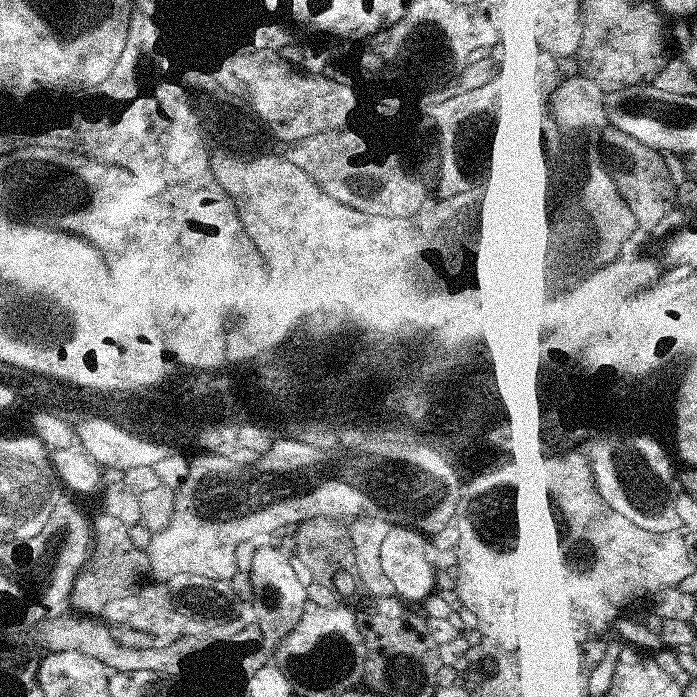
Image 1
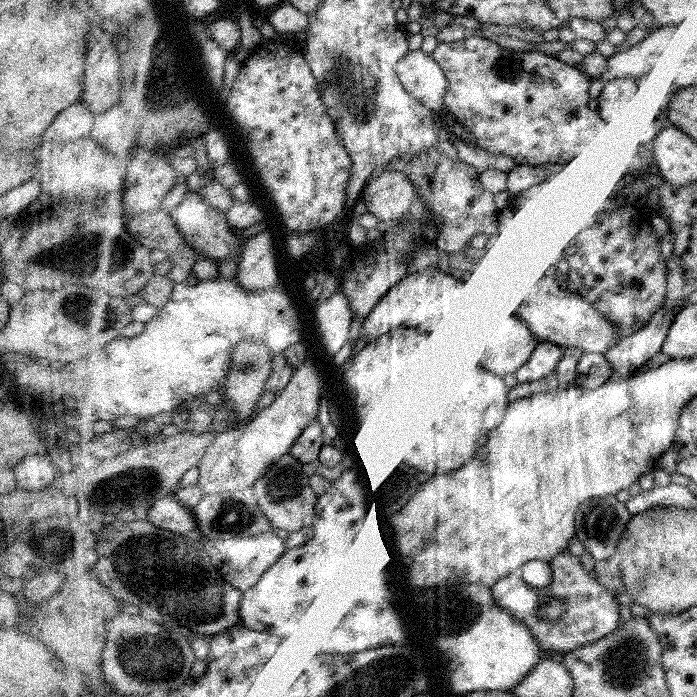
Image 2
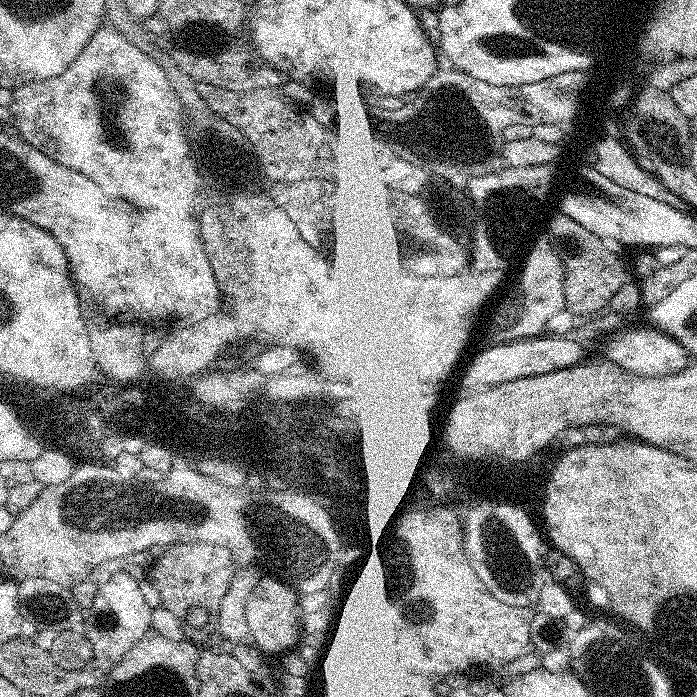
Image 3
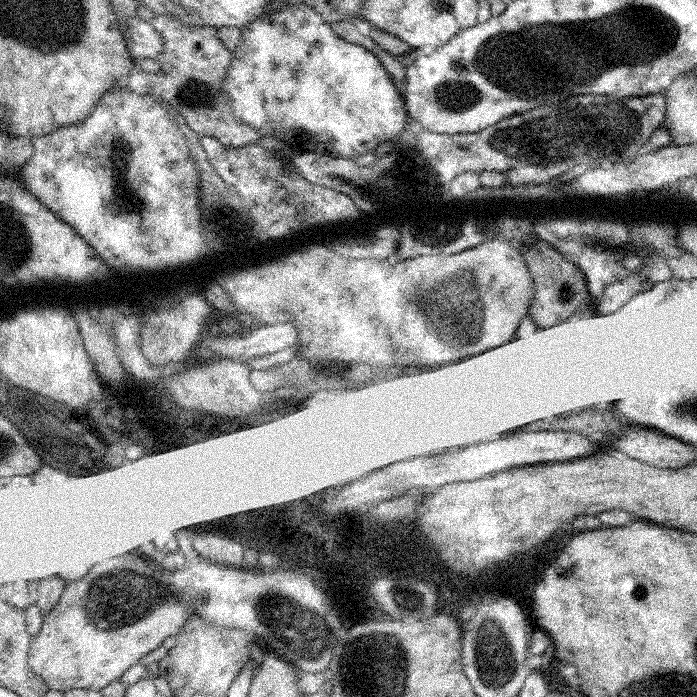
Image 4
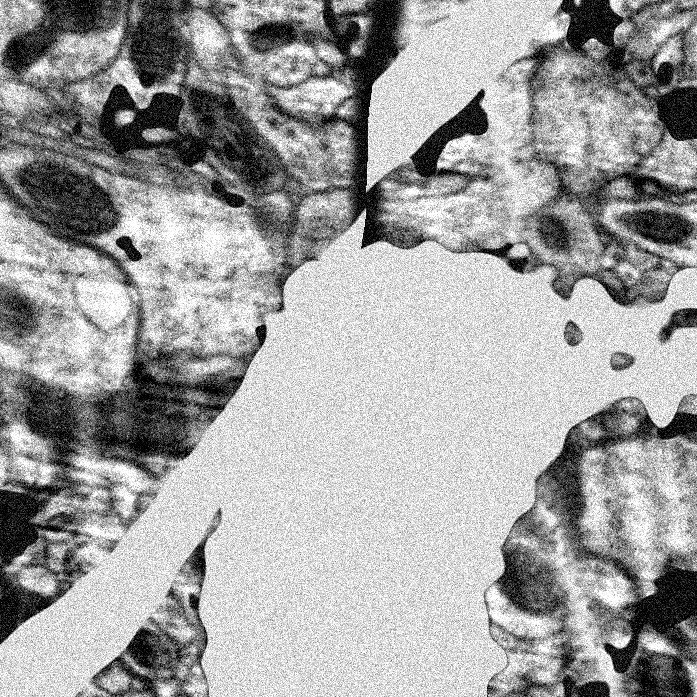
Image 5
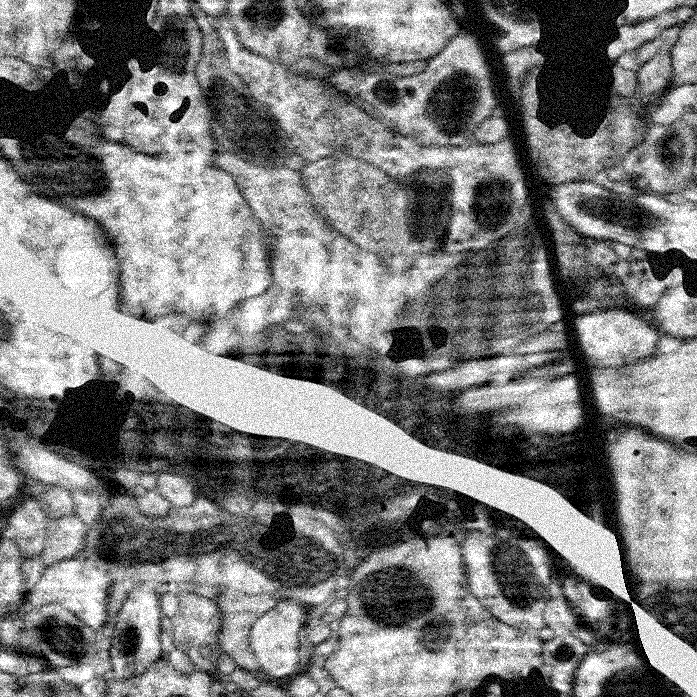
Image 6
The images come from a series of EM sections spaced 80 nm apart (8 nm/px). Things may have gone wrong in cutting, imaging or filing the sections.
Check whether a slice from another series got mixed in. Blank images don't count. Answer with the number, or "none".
2

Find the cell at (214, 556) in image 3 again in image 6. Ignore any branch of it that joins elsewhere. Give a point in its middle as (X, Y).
(199, 621)

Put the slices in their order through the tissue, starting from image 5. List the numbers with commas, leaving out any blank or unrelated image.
5, 6, 1, 3, 4

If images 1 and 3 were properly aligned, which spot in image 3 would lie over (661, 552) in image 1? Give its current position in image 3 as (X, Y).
(506, 622)

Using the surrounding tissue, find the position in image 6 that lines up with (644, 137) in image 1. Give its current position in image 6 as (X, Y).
(577, 227)

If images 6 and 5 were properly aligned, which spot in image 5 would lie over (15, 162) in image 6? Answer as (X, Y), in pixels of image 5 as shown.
(11, 194)

